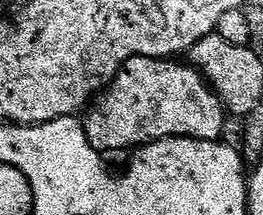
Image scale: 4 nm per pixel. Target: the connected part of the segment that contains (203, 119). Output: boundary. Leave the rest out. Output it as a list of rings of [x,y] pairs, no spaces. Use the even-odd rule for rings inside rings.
[[[130,59],[111,85],[91,103],[88,118],[83,119],[90,144],[100,152],[107,152],[124,150],[127,146],[139,148],[163,138],[221,141],[225,137],[224,101],[209,86],[207,77],[195,65],[192,66],[183,66],[180,60]]]

